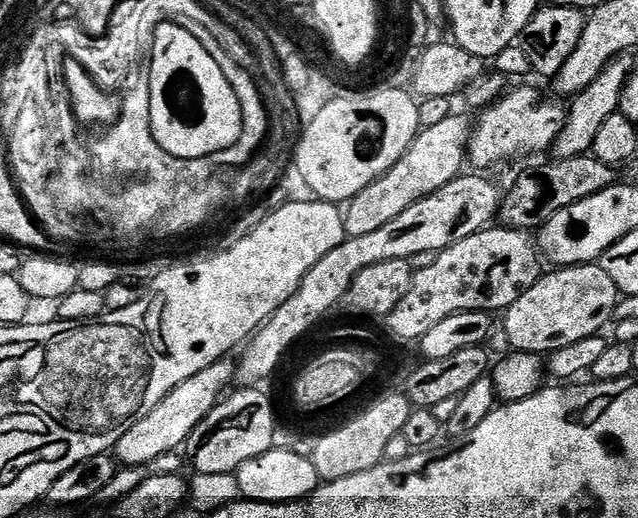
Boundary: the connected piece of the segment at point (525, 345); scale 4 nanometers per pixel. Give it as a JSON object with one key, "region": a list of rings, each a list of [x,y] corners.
{"region":[[[601,264],[564,266],[543,273],[528,292],[504,311],[504,327],[511,351],[519,354],[549,356],[555,350],[568,348],[576,340],[593,338],[614,318],[620,295],[612,276],[604,272]]]}

